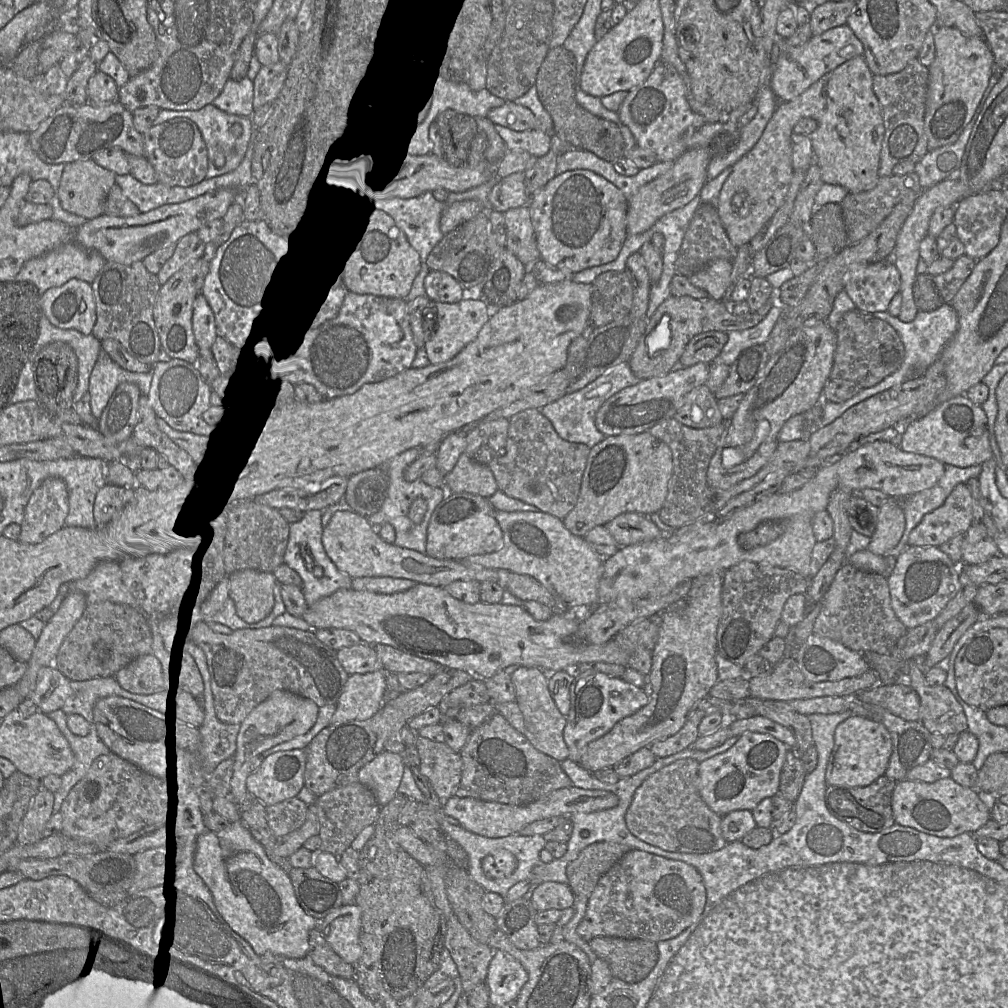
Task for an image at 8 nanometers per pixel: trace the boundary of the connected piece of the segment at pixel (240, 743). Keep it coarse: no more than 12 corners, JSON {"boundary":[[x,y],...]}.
{"boundary":[[273,692],[240,724],[231,799],[247,796],[252,761],[307,733],[320,707]]}

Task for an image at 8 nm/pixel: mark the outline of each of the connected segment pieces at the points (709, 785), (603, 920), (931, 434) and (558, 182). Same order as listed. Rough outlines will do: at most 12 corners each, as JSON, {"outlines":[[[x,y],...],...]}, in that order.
{"outlines":[[[744,732],[699,763],[698,790],[724,816],[779,791],[788,747]],[[631,850],[577,933],[658,943],[705,903],[695,867]],[[965,394],[908,422],[897,444],[945,465],[993,458],[986,413]],[[584,169],[528,203],[540,258],[577,273],[614,261],[627,199]]]}

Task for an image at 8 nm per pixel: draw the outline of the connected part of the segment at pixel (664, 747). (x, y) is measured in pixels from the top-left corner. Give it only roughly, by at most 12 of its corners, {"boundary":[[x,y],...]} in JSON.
{"boundary":[[693,710],[676,734],[650,746],[657,759],[690,747],[700,736],[705,715]]}

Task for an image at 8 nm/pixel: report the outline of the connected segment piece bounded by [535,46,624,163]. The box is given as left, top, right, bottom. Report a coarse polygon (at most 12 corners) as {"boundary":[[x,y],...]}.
{"boundary":[[550,49],[535,87],[553,134],[607,162],[624,158],[618,125],[575,98],[573,54]]}

